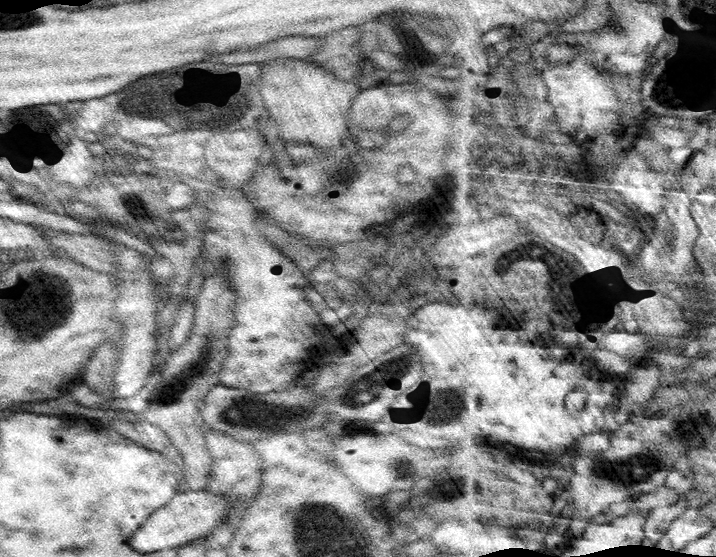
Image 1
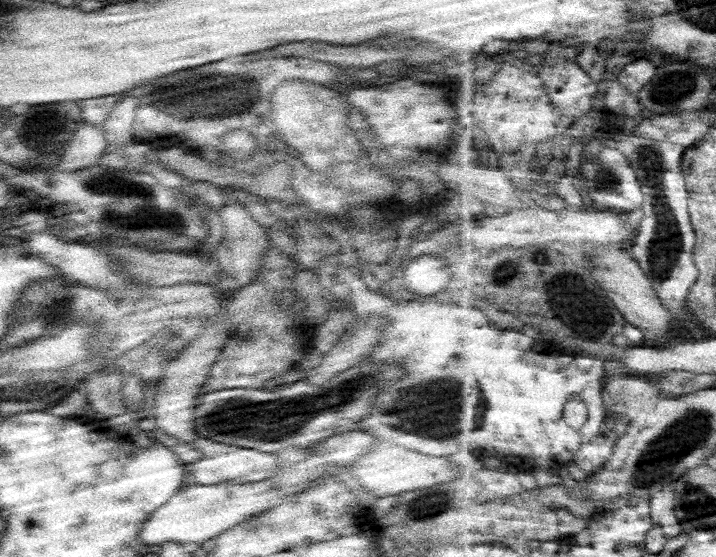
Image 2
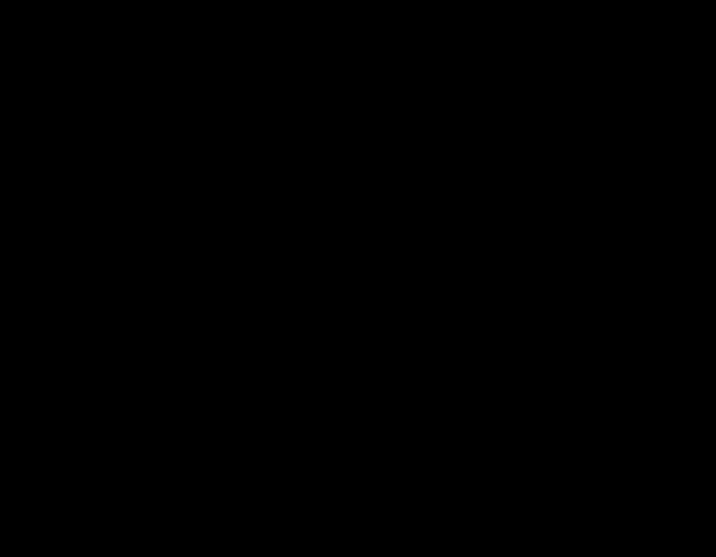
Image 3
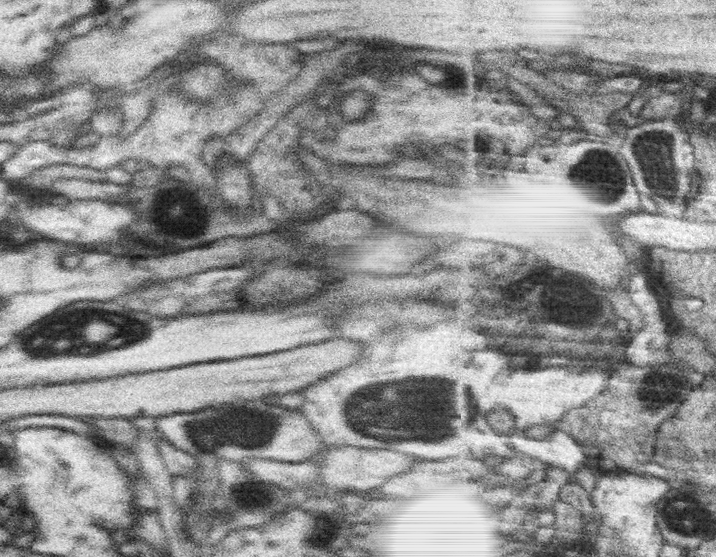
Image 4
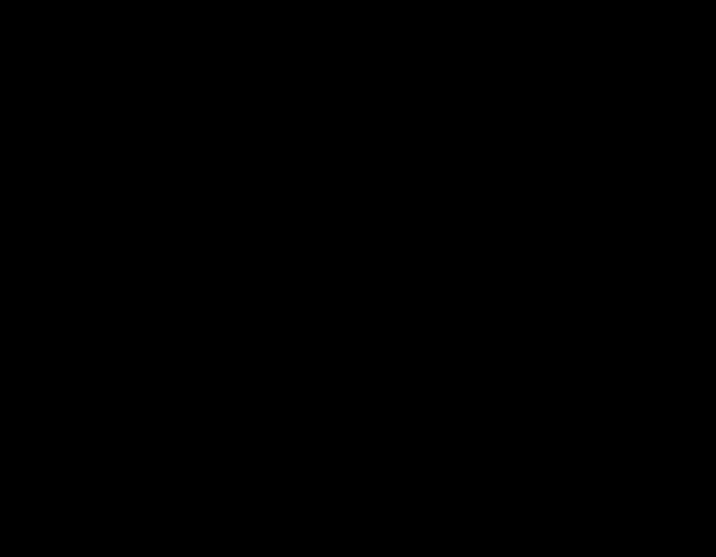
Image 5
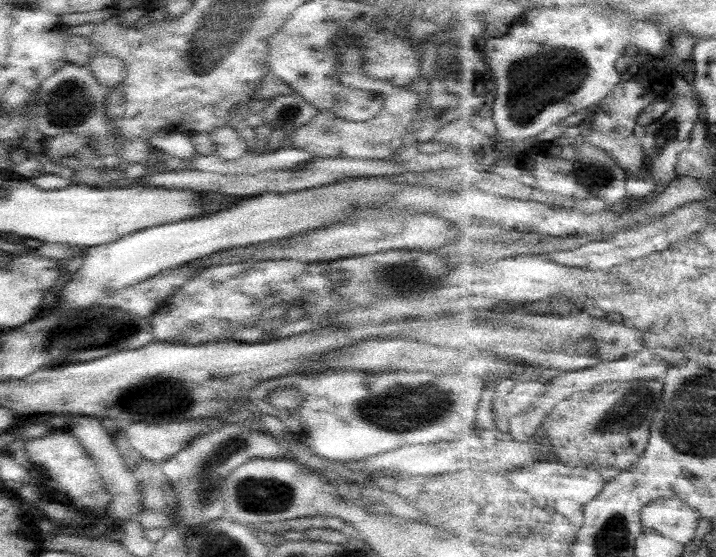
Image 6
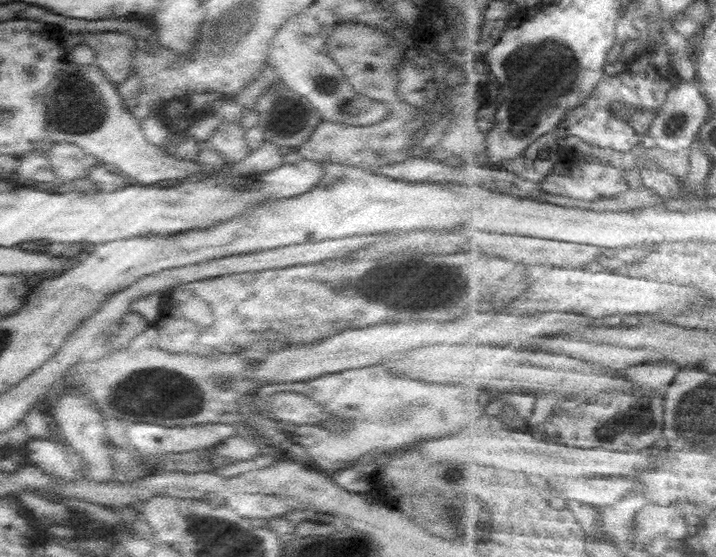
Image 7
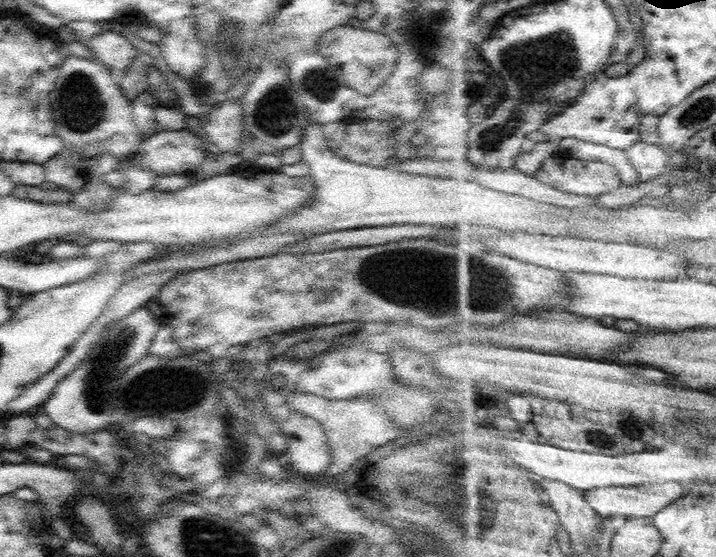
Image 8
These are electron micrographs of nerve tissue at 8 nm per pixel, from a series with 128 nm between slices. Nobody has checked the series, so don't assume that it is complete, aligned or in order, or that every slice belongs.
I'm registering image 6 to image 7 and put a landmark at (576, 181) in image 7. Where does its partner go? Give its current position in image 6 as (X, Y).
(570, 177)

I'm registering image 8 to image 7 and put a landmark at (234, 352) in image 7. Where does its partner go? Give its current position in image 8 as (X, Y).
(243, 339)

